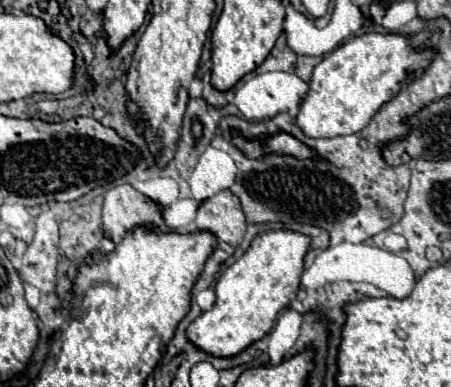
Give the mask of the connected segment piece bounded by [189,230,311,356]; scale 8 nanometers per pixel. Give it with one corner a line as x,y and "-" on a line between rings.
269,230
257,234
249,250
229,266
217,280
217,302
189,326
189,340
213,354
235,356
255,340
261,340
277,320
277,314
289,306
299,292
303,258
311,248
311,236
293,230

